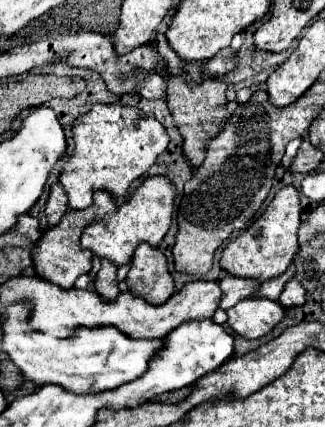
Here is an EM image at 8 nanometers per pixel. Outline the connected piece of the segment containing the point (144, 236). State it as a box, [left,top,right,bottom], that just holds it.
[80,176,174,268]

